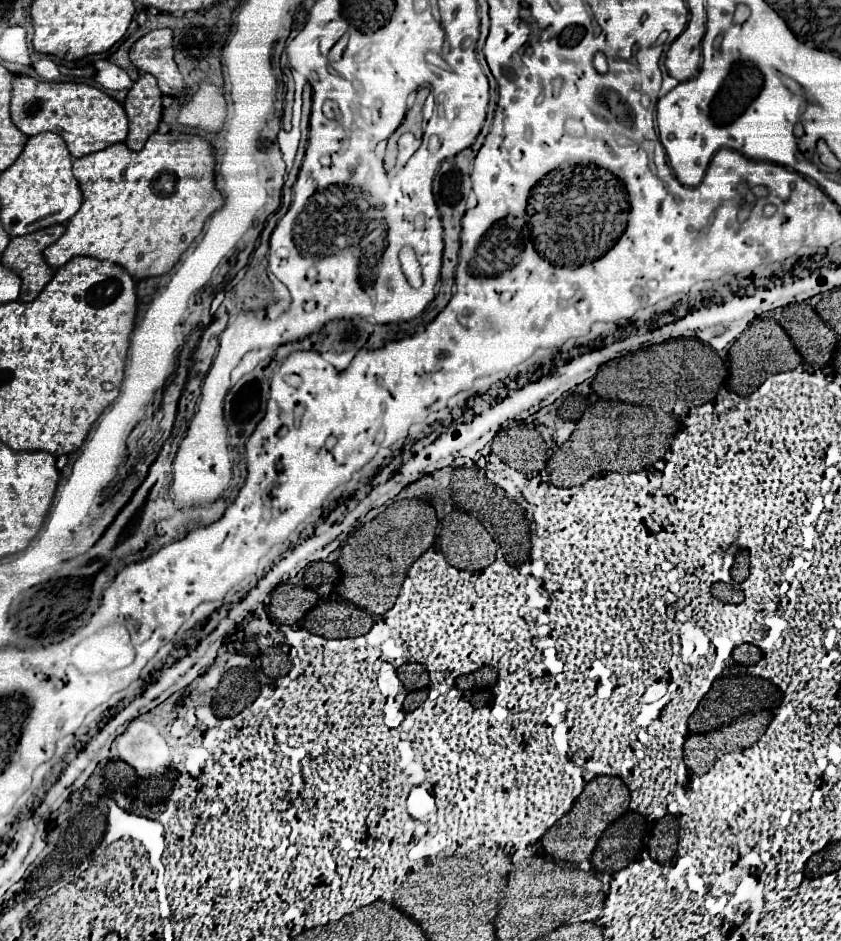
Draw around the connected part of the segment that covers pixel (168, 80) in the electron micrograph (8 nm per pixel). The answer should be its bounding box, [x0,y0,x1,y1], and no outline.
[130,29,184,95]

